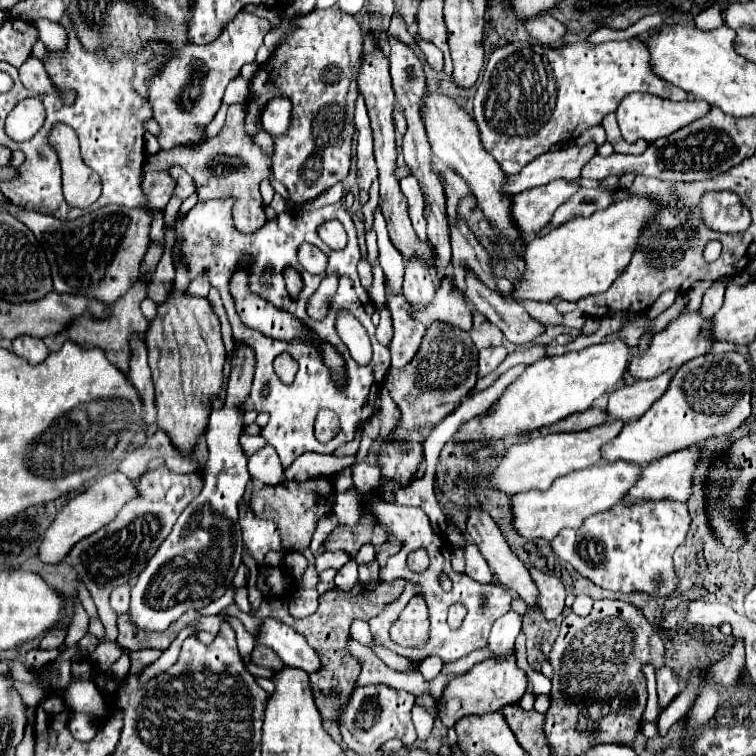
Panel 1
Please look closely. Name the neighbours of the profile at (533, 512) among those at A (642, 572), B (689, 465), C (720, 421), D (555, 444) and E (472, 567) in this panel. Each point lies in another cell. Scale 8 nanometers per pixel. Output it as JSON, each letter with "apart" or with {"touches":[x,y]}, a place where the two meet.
{"A":{"touches":[585,520]},"B":{"touches":[634,484]},"C":{"touches":[624,460]},"D":{"touches":[557,478]},"E":"apart"}

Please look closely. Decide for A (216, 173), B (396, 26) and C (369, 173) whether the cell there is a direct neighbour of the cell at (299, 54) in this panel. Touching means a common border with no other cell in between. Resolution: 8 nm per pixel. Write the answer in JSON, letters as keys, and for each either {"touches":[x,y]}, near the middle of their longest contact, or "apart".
{"A":{"touches":[244,122]},"B":"apart","C":{"touches":[354,112]}}

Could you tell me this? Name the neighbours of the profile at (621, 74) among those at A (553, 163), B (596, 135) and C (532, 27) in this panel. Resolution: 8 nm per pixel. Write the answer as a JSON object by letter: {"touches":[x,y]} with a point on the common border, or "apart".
{"A":{"touches":[529,162]},"B":{"touches":[587,129]},"C":{"touches":[543,43]}}

